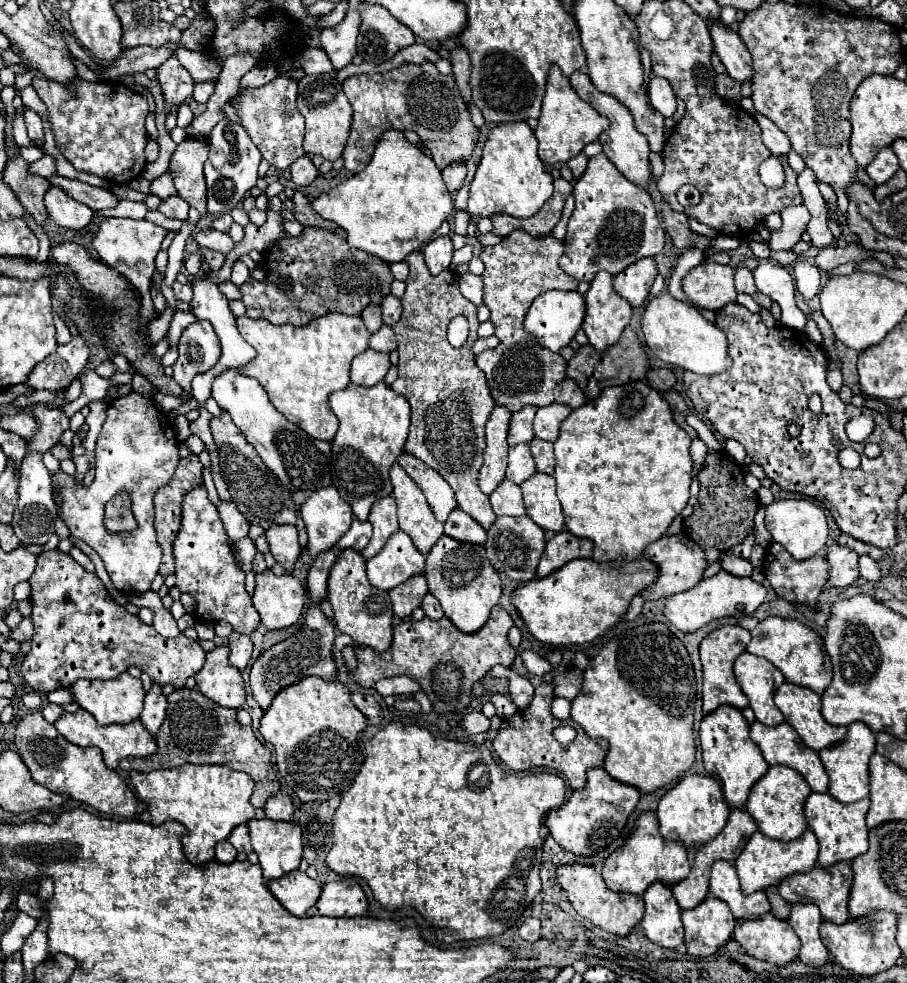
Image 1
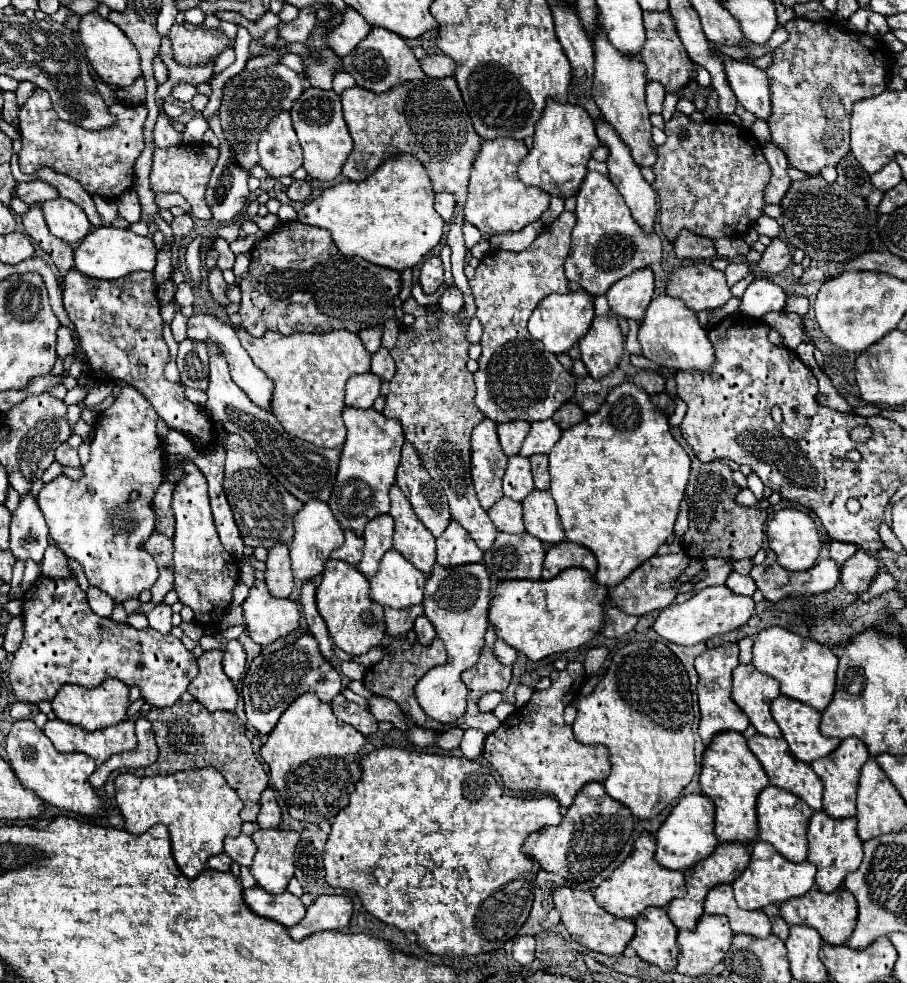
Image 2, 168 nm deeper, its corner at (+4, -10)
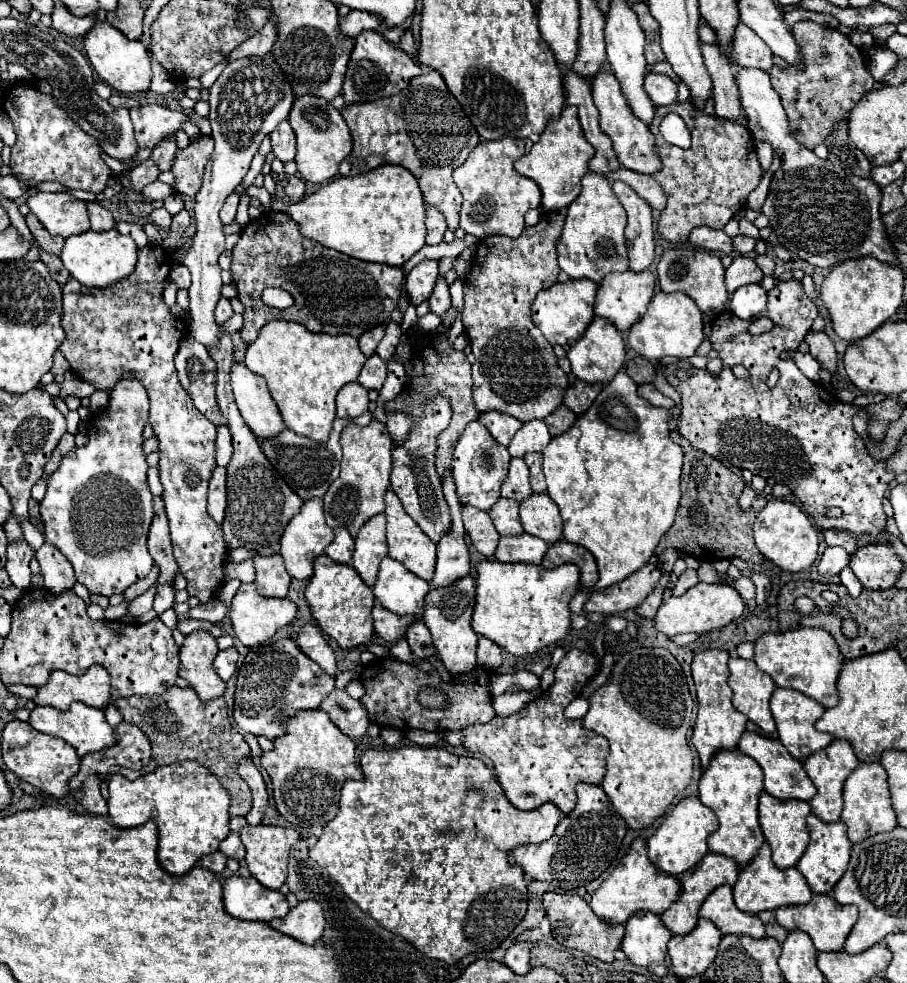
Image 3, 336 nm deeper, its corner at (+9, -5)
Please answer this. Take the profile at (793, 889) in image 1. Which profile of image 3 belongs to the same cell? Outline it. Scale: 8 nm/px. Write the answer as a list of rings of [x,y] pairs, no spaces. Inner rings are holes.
[[[813,895],[813,899],[807,905],[779,907],[775,911],[775,917],[779,925],[785,927],[787,931],[805,931],[813,939],[817,951],[837,953],[843,951],[845,939],[857,921],[857,909],[855,905],[839,905],[831,895]]]

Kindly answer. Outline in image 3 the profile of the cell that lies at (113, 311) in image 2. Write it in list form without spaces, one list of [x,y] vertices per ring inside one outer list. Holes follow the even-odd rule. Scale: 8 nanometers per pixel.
[[[141,247],[139,263],[135,271],[125,279],[107,289],[87,289],[79,281],[69,279],[63,285],[63,319],[61,327],[65,329],[65,341],[59,351],[71,365],[71,371],[83,381],[95,385],[99,391],[111,393],[115,383],[123,373],[133,373],[137,381],[145,387],[149,395],[149,423],[159,441],[159,477],[163,483],[163,501],[169,517],[169,529],[173,539],[173,555],[179,565],[179,571],[187,579],[187,591],[191,597],[197,597],[201,603],[207,603],[219,583],[223,583],[223,569],[227,559],[227,545],[223,541],[223,531],[215,525],[213,517],[207,513],[207,485],[211,479],[211,469],[215,469],[215,437],[217,427],[207,421],[203,413],[199,413],[185,393],[177,379],[177,371],[173,365],[173,357],[179,349],[181,339],[187,333],[187,323],[181,317],[171,315],[169,305],[163,301],[163,285],[171,273],[171,255],[163,247]]]

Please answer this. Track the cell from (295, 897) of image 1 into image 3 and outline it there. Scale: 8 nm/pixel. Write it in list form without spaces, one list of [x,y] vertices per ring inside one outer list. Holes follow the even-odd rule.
[[[233,875],[223,883],[223,907],[235,919],[265,921],[285,917],[289,911],[283,893],[263,887],[255,877]]]

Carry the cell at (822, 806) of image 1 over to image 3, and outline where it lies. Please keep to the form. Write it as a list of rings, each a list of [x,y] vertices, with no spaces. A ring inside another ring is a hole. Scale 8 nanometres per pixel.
[[[815,815],[807,817],[807,825],[809,825],[809,847],[805,851],[805,855],[799,859],[797,869],[801,871],[801,875],[805,877],[807,885],[811,887],[813,893],[831,893],[833,887],[837,885],[837,881],[843,877],[849,857],[851,857],[851,841],[847,839],[847,827],[843,821],[833,821],[833,823],[825,823],[821,819],[817,819]]]

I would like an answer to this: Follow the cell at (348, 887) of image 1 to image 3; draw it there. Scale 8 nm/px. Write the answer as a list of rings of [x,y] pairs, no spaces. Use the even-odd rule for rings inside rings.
[[[309,899],[309,901],[301,901],[297,907],[293,907],[287,913],[287,917],[275,919],[269,925],[305,945],[313,945],[323,935],[325,917],[323,917],[321,905],[317,901]]]

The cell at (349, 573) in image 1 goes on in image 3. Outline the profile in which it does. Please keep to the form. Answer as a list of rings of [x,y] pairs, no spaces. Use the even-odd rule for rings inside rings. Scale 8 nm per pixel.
[[[327,555],[315,559],[315,573],[305,589],[305,599],[315,623],[329,633],[341,649],[353,649],[365,645],[373,637],[373,619],[371,609],[375,603],[371,587],[363,583],[357,571],[351,565],[341,565],[331,561]]]

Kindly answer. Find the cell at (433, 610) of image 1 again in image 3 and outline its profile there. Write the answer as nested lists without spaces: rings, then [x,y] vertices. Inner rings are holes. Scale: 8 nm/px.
[[[415,621],[409,629],[407,629],[407,635],[405,635],[413,655],[417,655],[419,659],[429,659],[435,655],[435,647],[433,647],[433,641],[431,641],[431,633],[429,629],[425,627],[423,621]]]

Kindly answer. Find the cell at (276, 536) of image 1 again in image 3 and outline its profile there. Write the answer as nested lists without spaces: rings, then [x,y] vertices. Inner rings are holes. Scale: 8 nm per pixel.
[[[281,555],[255,557],[255,587],[263,597],[285,597],[291,577],[285,571]]]

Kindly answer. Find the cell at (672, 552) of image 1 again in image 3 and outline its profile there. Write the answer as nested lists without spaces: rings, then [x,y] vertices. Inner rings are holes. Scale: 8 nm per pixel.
[[[647,563],[621,583],[615,583],[601,591],[593,591],[583,609],[585,613],[601,615],[615,615],[627,609],[635,609],[653,591],[659,579],[661,579],[659,567]]]

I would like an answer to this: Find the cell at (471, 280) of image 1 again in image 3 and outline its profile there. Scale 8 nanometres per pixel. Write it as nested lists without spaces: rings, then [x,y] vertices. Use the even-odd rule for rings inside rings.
[[[439,279],[435,285],[433,295],[429,297],[429,311],[443,317],[443,313],[447,313],[447,309],[451,307],[451,297],[449,297],[449,287],[445,283],[445,279]]]

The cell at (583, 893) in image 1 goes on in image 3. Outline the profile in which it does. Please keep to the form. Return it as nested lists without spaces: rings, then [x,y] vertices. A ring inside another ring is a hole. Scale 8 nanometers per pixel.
[[[545,893],[543,895],[543,909],[551,921],[551,933],[561,945],[565,945],[569,949],[579,949],[603,963],[613,963],[613,959],[615,959],[613,953],[615,953],[615,949],[619,949],[623,935],[625,935],[623,925],[611,925],[611,923],[595,917],[589,903],[577,895]]]

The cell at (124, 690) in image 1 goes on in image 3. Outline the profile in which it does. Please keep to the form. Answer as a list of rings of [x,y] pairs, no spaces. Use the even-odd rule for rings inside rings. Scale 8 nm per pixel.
[[[93,665],[87,673],[75,677],[65,671],[53,671],[49,675],[47,685],[37,687],[37,695],[33,697],[35,705],[55,705],[61,711],[67,711],[73,701],[81,701],[89,707],[101,709],[109,701],[111,677],[109,673]]]

